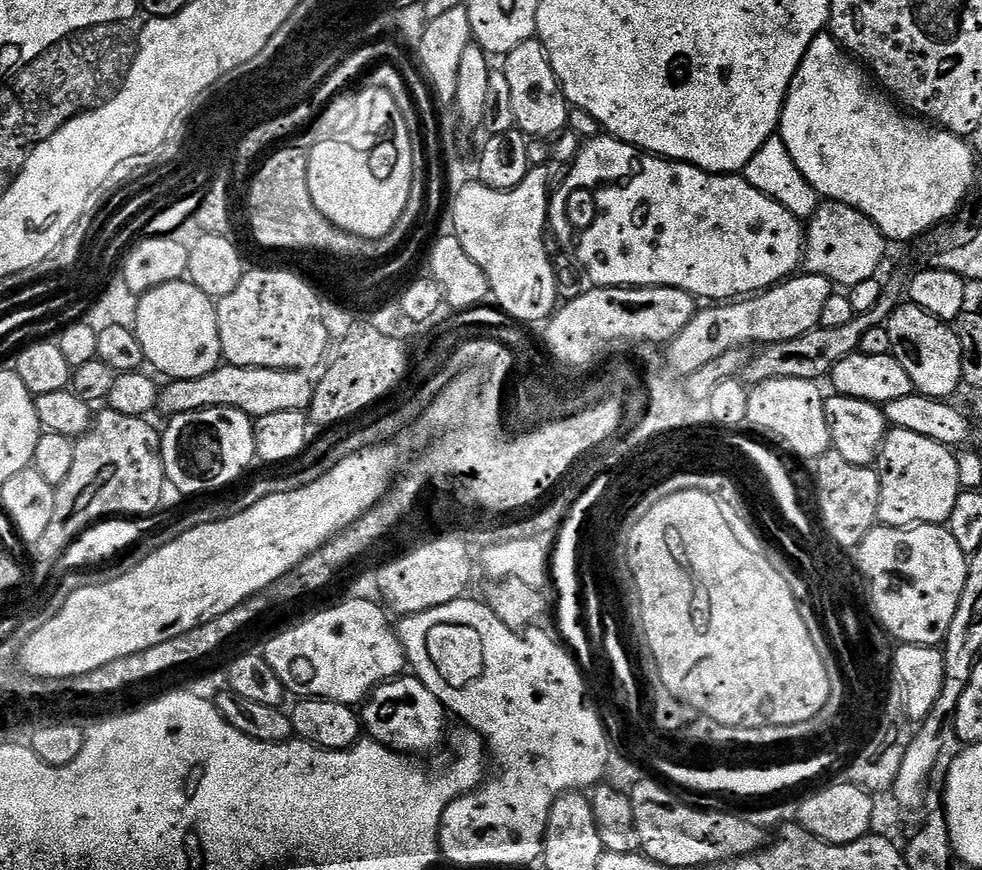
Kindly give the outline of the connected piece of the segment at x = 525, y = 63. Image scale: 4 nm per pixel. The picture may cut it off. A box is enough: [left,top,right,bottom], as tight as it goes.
[502,39,570,138]

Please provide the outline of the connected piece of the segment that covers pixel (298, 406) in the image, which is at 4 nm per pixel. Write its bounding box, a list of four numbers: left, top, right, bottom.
[158,362,316,418]

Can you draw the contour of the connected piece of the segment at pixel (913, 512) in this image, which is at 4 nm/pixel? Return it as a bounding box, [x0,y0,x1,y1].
[878,428,961,528]

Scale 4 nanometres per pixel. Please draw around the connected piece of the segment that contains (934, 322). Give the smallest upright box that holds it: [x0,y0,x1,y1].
[886,303,962,400]

